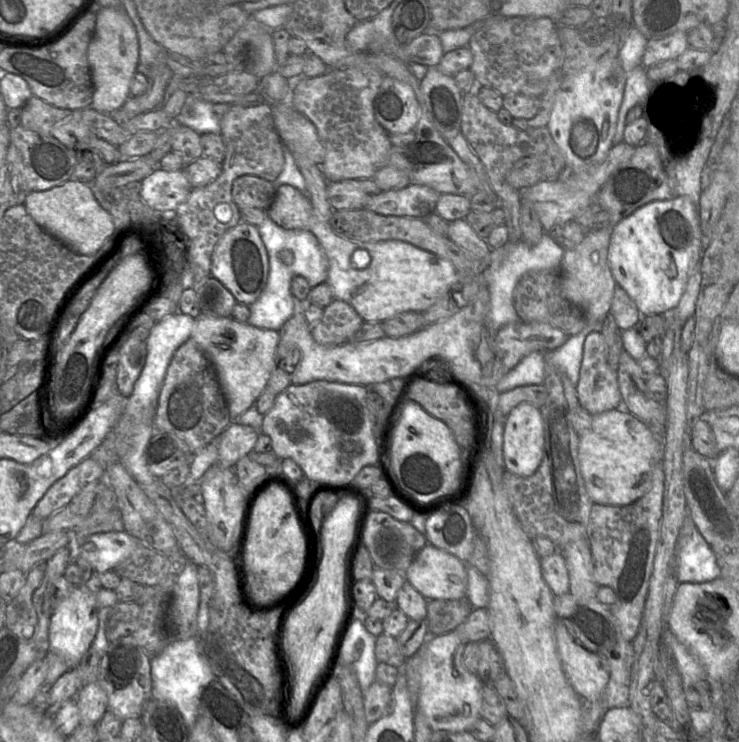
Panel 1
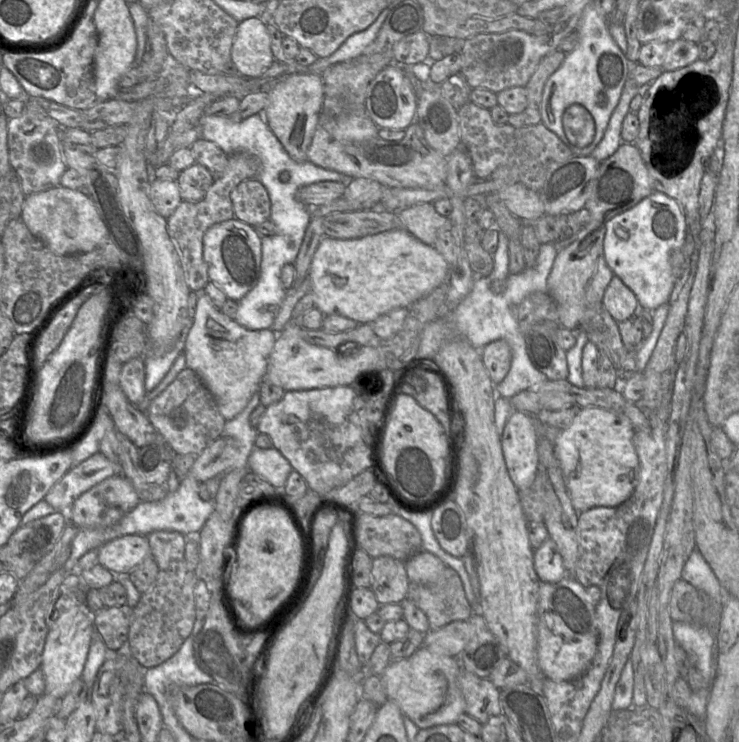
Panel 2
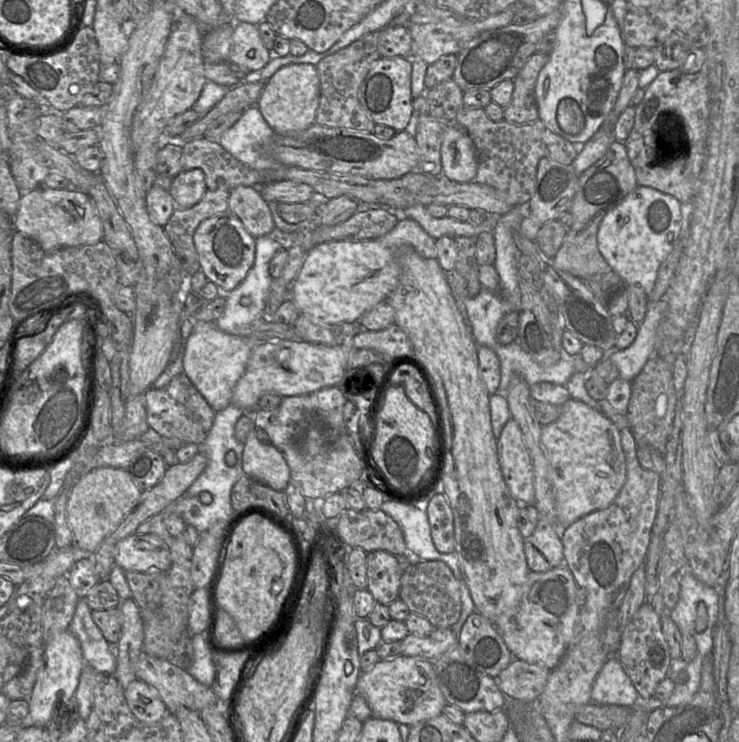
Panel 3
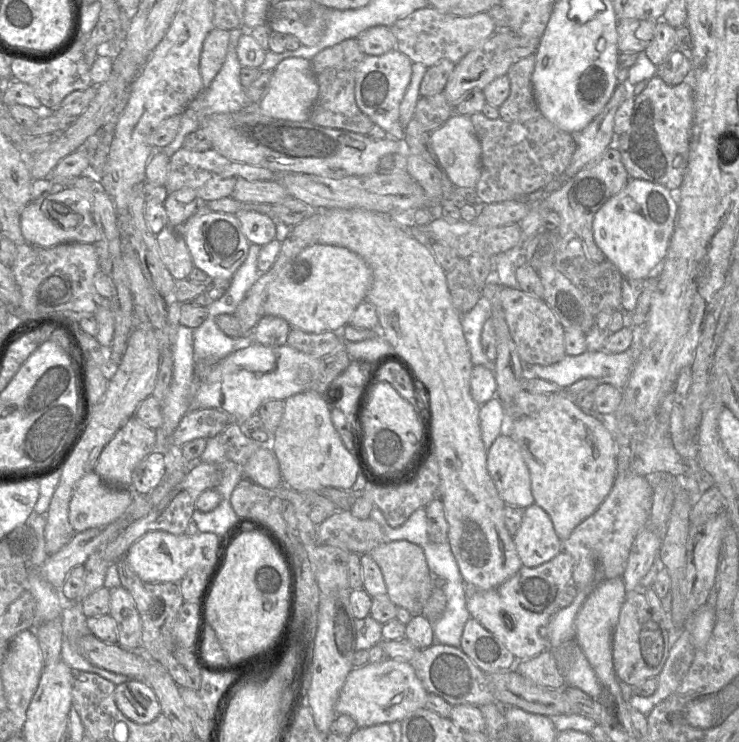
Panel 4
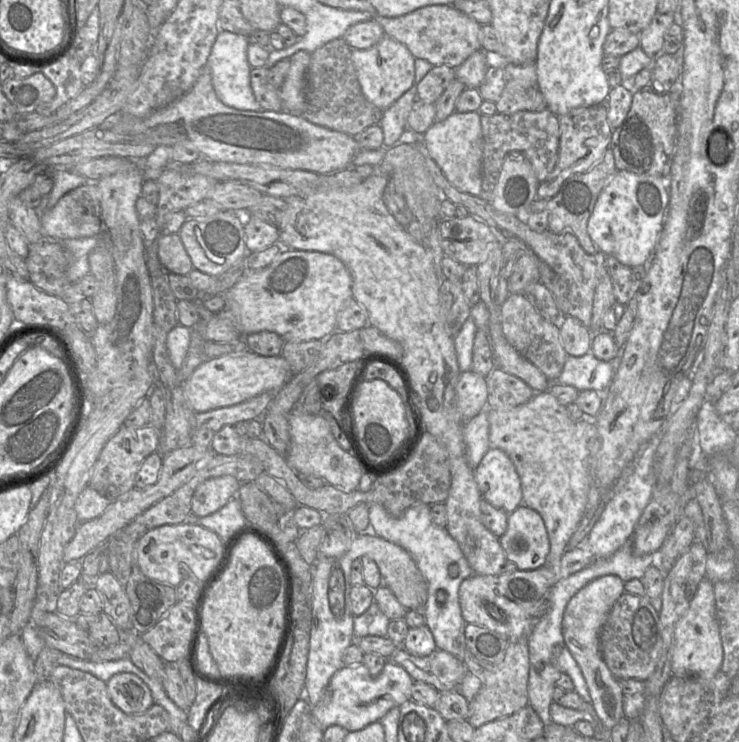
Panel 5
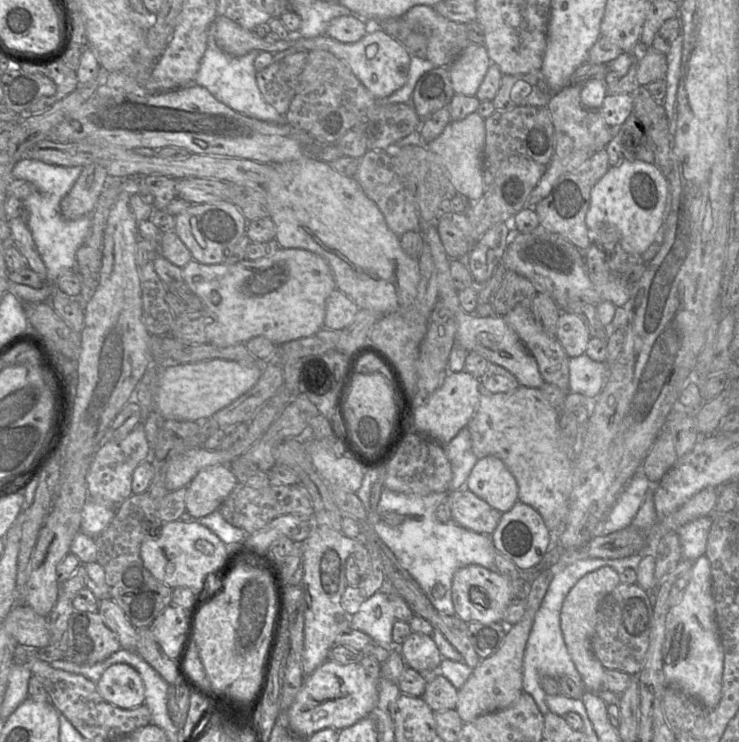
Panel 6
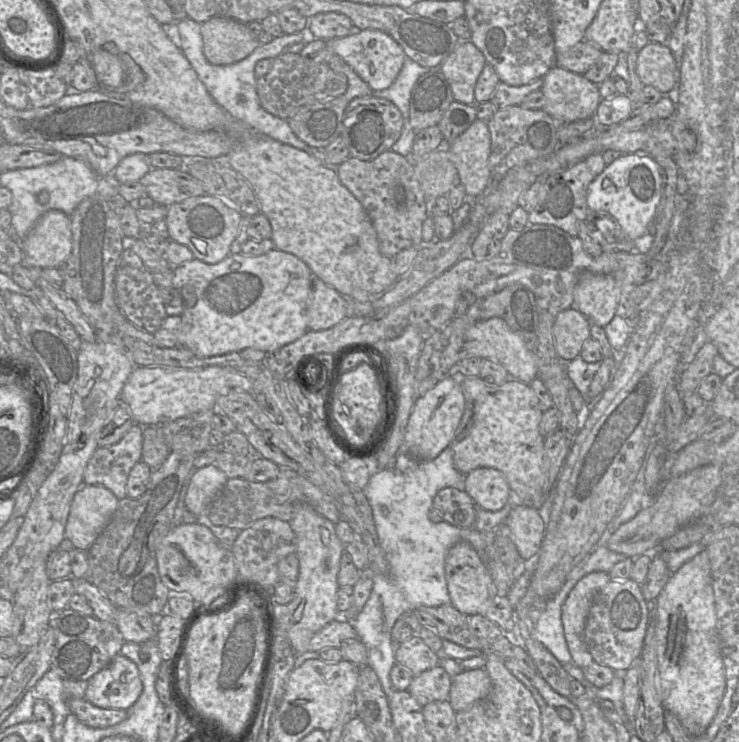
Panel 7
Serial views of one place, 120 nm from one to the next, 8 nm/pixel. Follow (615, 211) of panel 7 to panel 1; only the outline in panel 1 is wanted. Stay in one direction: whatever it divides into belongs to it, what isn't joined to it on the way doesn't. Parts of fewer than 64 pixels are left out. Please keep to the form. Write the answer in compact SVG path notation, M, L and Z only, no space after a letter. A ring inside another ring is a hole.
M674 196L646 203L615 225L608 248L608 263L616 284L632 298L638 311L643 315L664 314L677 306L691 271L699 264L701 267L702 254L697 205L687 196Z

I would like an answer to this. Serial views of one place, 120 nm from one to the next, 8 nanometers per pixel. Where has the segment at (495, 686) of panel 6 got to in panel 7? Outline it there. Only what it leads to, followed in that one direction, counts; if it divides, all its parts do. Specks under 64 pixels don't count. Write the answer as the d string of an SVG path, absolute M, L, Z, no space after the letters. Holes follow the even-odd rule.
M485 668L465 670L451 678L449 702L453 710L464 711L485 698L491 688L491 680Z

